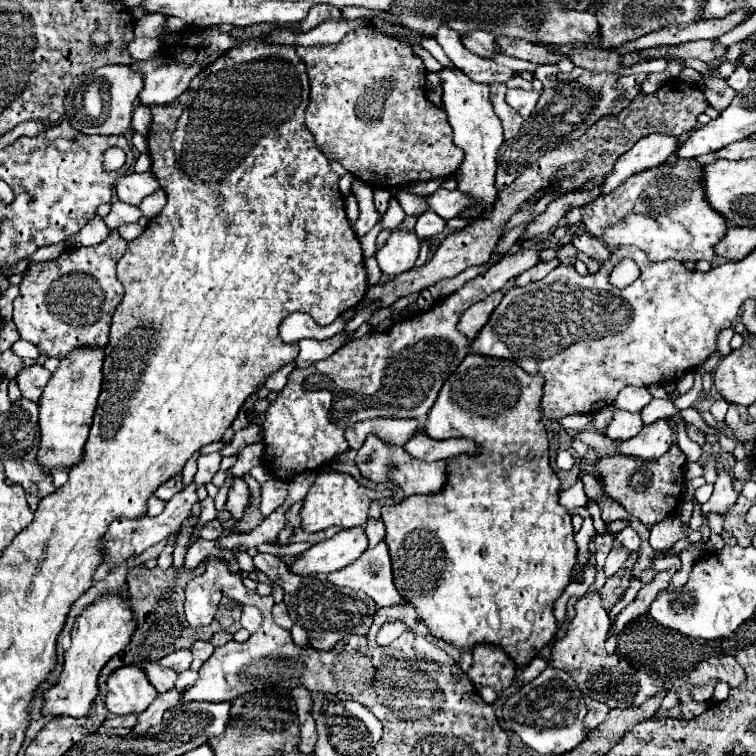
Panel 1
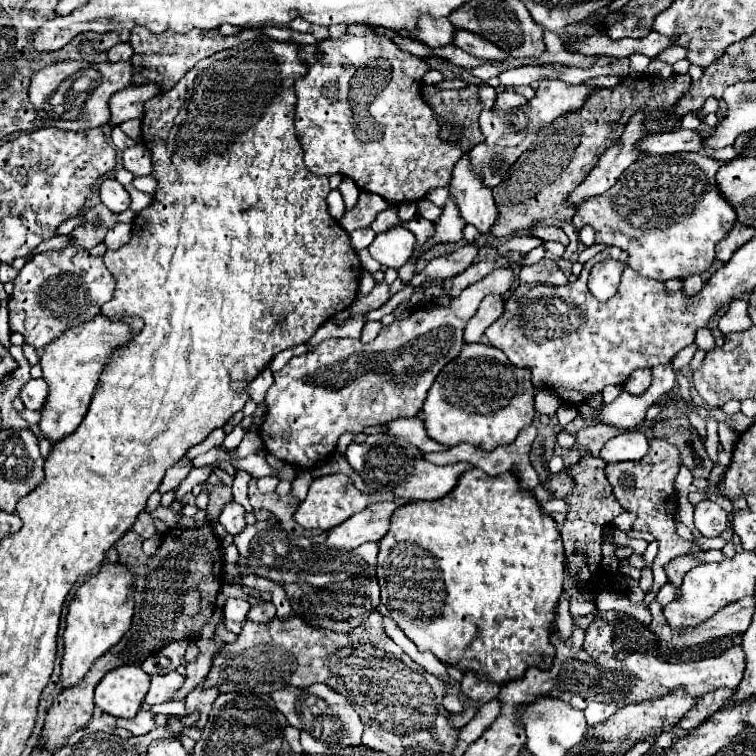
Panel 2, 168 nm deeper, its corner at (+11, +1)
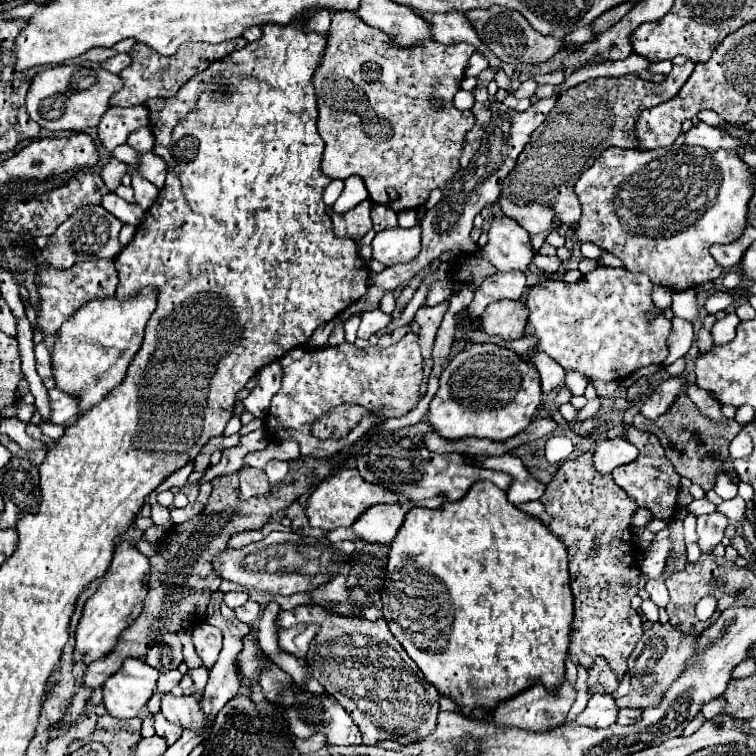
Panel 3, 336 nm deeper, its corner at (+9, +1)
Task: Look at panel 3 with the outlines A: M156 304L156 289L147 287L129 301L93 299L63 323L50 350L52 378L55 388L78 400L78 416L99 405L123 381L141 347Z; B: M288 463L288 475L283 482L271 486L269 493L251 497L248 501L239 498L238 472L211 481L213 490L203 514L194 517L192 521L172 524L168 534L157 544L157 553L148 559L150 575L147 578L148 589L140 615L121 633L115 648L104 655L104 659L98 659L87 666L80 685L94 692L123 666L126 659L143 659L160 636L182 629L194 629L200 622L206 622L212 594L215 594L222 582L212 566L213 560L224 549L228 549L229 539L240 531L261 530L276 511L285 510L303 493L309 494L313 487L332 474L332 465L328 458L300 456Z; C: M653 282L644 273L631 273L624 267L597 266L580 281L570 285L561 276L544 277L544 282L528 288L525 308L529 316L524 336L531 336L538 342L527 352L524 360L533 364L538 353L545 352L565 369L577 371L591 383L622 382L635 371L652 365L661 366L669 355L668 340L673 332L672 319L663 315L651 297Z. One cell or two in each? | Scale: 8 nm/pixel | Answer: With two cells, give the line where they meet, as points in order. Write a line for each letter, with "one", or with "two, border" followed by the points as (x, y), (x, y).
A: one
B: one
C: one

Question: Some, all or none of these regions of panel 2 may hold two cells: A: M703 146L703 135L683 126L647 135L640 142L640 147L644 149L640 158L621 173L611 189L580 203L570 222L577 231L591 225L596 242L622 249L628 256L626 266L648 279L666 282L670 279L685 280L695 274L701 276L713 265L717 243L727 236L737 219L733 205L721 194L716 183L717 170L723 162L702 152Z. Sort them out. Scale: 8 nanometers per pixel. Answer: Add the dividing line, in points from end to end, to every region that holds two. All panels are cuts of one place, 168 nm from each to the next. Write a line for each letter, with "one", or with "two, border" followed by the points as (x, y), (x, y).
A: two, border (701, 152), (672, 152), (643, 153)

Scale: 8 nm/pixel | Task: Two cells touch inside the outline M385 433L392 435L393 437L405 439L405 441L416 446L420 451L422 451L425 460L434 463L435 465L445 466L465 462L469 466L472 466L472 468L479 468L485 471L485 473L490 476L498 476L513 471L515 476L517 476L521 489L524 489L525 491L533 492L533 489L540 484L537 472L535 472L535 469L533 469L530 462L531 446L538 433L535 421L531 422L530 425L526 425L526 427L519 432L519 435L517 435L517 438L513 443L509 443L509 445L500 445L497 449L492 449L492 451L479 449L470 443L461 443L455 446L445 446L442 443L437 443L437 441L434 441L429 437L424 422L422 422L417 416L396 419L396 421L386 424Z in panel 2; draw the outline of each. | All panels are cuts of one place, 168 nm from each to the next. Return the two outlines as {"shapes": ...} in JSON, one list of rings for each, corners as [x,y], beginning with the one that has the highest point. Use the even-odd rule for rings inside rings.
{"shapes":[[[[417,416],[396,419],[396,421],[386,424],[385,433],[393,437],[405,439],[405,441],[408,441],[422,451],[423,455],[424,453],[441,452],[450,449],[450,446],[445,446],[431,439],[428,431],[425,429],[424,422]]],[[[534,421],[531,422],[530,425],[526,425],[526,427],[519,432],[519,435],[517,435],[513,443],[509,443],[509,445],[500,445],[497,449],[492,449],[492,451],[479,449],[470,443],[461,443],[450,446],[449,450],[424,453],[423,457],[430,463],[440,466],[465,462],[469,466],[472,466],[472,468],[479,468],[485,471],[485,473],[490,476],[498,476],[513,471],[515,476],[517,476],[521,489],[533,492],[533,489],[540,484],[537,472],[535,472],[530,462],[530,450],[537,433],[538,429]]]]}

